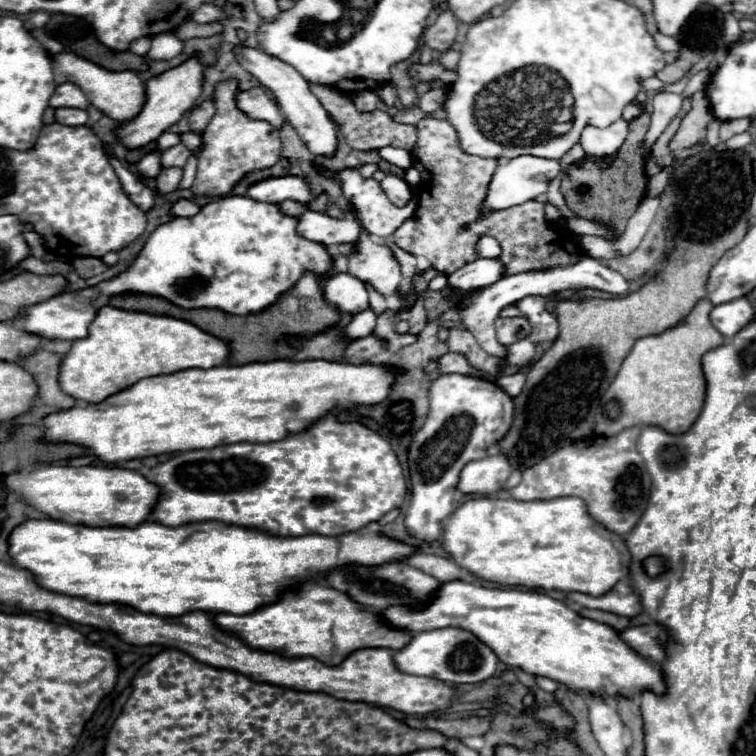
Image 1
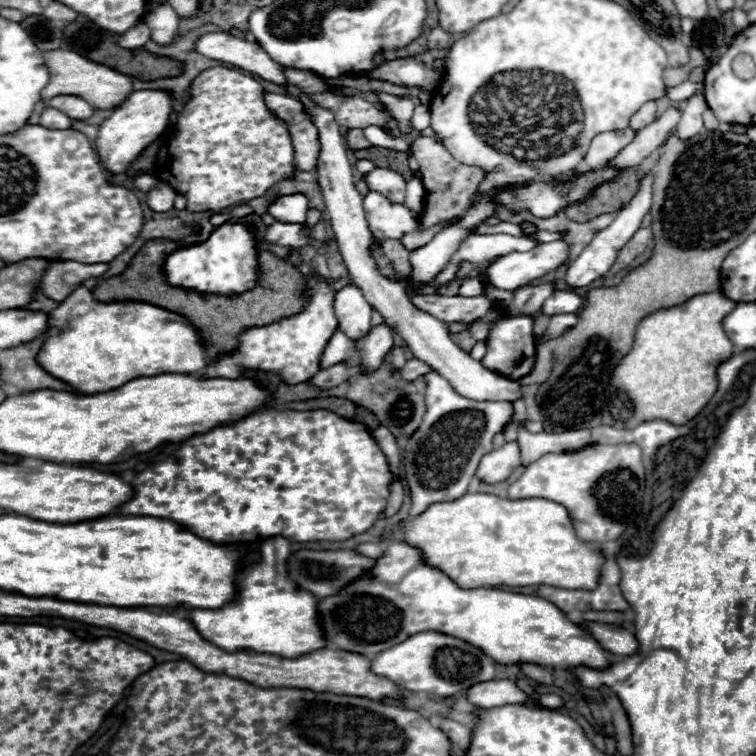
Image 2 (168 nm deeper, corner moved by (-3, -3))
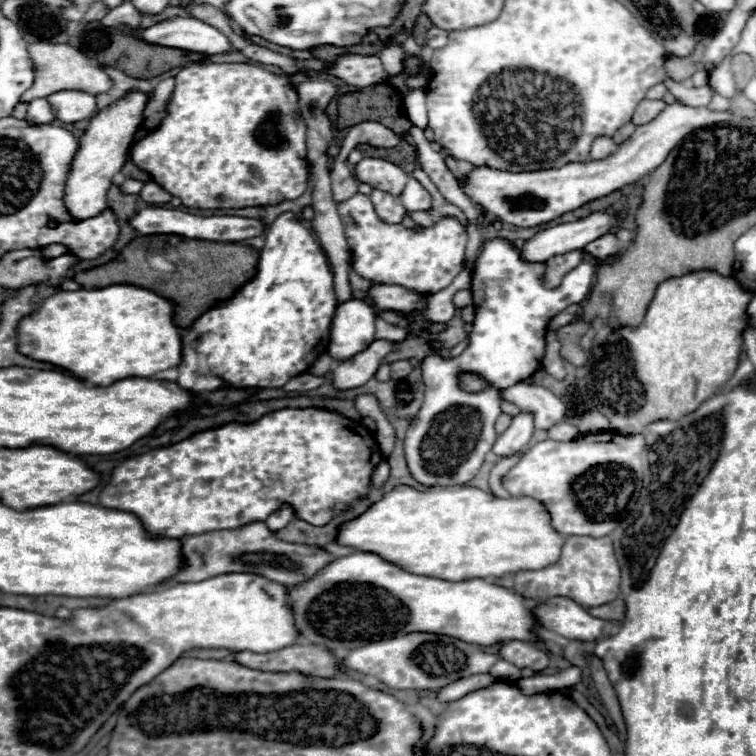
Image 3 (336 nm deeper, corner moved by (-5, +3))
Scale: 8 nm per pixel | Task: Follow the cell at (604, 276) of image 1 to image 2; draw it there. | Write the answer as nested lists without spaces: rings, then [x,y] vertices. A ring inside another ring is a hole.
[[[412,295],[412,305],[418,307],[424,313],[430,313],[432,317],[452,323],[452,321],[462,321],[462,323],[474,323],[480,317],[486,315],[490,309],[490,301],[480,295],[480,297],[444,297],[444,295]]]

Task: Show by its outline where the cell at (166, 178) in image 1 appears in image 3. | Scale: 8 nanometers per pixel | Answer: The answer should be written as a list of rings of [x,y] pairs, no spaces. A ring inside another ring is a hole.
[[[148,181],[146,185],[144,185],[144,189],[140,191],[140,197],[142,197],[142,201],[146,201],[148,205],[166,205],[166,203],[170,203],[170,199],[172,199],[172,195],[168,193],[168,191],[164,191],[158,183],[154,183],[154,181]]]

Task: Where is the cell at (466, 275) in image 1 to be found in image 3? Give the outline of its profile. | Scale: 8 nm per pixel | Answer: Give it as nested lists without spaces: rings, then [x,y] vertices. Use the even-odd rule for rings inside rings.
[[[596,211],[584,219],[572,223],[560,223],[556,227],[538,231],[532,239],[522,245],[520,257],[526,263],[546,263],[550,257],[584,249],[590,241],[608,233],[620,215],[608,215],[606,211]]]

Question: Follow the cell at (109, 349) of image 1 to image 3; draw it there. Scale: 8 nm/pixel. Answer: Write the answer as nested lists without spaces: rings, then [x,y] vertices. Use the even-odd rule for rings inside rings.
[[[110,285],[92,291],[56,291],[34,315],[28,315],[18,325],[18,351],[36,361],[62,367],[92,385],[110,385],[130,375],[152,377],[164,369],[178,367],[182,361],[182,335],[174,323],[174,307],[168,299],[134,285]]]

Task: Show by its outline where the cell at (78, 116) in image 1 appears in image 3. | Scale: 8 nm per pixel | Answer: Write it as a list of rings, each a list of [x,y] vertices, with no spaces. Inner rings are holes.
[[[34,99],[34,101],[30,101],[26,121],[34,123],[34,125],[44,125],[44,123],[56,121],[56,115],[46,99]]]

